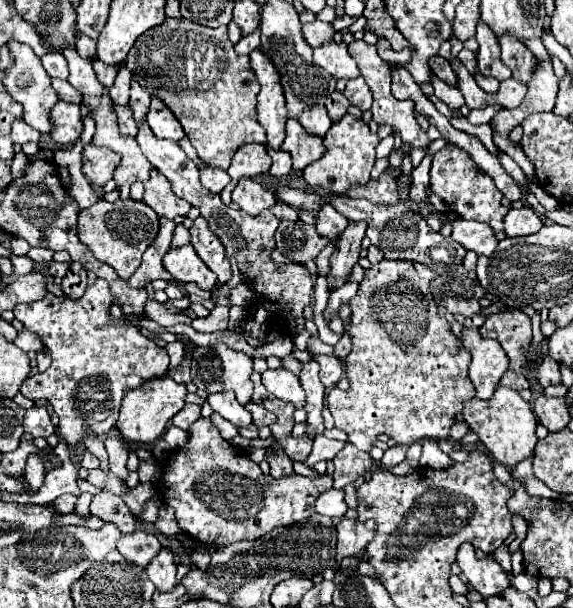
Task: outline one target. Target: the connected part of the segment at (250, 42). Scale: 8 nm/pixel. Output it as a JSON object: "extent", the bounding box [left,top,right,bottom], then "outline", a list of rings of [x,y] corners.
{"extent":[236,32,260,54],"outline":[[[252,32],[250,36],[242,36],[242,40],[236,44],[238,54],[250,54],[260,44],[260,32]]]}

